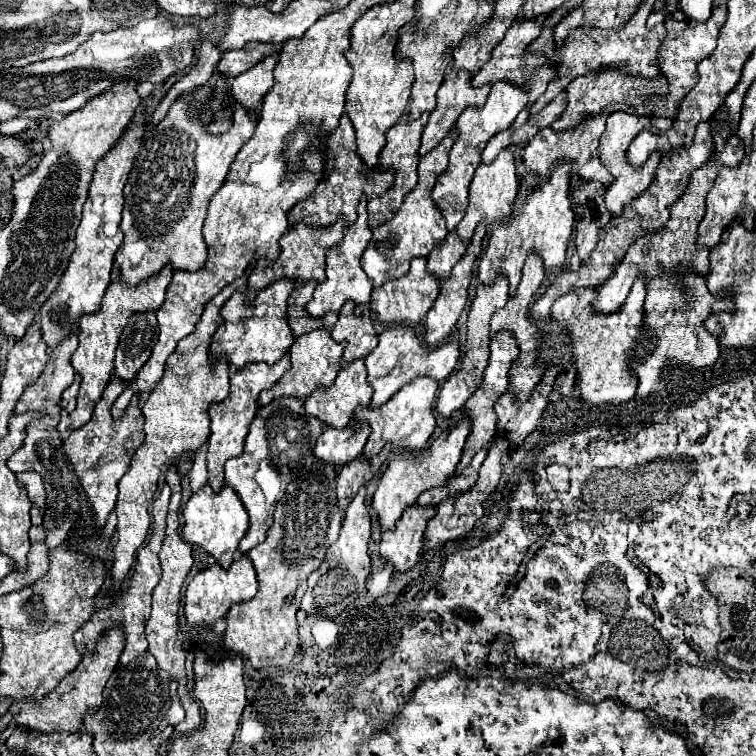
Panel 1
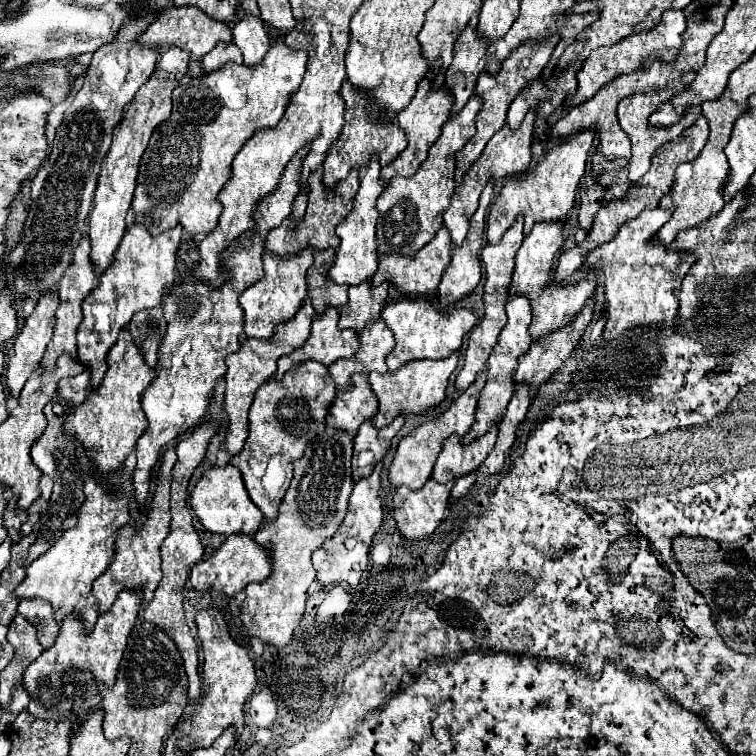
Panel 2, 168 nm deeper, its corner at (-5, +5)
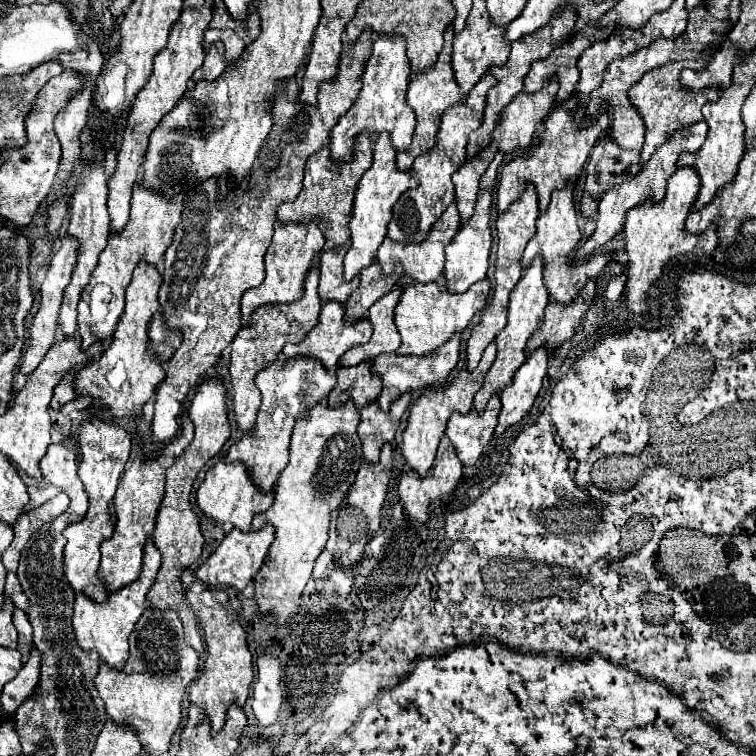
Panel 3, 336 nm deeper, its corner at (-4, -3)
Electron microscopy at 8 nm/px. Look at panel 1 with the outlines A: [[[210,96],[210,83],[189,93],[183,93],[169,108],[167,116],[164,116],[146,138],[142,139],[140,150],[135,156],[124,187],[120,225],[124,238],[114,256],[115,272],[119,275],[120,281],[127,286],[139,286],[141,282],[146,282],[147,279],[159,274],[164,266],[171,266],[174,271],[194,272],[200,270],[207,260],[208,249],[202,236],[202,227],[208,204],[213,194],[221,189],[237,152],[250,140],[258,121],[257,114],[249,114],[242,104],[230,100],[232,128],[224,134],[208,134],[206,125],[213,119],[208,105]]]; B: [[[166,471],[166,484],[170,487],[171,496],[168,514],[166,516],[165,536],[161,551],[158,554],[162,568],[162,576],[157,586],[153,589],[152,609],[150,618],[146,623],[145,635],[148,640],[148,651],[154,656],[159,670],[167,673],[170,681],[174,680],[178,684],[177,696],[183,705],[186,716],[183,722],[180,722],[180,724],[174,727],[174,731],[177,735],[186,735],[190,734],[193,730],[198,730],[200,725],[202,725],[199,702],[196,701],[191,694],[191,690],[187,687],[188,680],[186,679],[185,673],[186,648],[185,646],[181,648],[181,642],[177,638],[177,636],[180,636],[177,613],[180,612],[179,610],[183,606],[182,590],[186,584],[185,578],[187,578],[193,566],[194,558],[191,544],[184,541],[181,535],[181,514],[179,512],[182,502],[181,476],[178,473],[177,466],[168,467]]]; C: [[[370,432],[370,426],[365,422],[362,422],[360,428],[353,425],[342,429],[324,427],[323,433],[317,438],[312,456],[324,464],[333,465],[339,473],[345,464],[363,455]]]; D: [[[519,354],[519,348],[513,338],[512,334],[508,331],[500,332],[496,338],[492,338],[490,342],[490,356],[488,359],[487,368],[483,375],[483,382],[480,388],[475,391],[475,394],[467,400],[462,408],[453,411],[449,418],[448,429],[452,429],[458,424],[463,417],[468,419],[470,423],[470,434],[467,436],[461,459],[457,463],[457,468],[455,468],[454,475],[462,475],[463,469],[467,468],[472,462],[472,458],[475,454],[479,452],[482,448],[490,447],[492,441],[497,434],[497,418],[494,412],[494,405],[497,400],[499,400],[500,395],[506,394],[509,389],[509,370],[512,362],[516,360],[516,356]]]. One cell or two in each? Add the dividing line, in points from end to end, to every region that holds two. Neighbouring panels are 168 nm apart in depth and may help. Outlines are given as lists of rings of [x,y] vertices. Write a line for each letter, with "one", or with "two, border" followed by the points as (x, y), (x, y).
A: one
B: one
C: one
D: one

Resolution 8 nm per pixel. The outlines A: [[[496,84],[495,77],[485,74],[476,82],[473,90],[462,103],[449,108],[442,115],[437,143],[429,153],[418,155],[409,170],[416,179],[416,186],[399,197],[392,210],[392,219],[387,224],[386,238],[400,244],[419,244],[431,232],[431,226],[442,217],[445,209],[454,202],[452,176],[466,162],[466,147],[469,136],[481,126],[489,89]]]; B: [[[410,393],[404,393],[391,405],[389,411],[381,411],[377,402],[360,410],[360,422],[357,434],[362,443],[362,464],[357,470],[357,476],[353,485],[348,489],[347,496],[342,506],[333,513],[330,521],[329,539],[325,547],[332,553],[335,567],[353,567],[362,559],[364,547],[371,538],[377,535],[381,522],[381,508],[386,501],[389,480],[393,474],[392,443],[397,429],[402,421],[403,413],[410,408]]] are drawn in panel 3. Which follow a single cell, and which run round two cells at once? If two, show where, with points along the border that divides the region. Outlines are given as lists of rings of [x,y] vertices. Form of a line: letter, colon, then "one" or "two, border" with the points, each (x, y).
A: one
B: two, border (389, 443), (387, 442), (380, 449), (379, 459), (376, 464), (363, 463)

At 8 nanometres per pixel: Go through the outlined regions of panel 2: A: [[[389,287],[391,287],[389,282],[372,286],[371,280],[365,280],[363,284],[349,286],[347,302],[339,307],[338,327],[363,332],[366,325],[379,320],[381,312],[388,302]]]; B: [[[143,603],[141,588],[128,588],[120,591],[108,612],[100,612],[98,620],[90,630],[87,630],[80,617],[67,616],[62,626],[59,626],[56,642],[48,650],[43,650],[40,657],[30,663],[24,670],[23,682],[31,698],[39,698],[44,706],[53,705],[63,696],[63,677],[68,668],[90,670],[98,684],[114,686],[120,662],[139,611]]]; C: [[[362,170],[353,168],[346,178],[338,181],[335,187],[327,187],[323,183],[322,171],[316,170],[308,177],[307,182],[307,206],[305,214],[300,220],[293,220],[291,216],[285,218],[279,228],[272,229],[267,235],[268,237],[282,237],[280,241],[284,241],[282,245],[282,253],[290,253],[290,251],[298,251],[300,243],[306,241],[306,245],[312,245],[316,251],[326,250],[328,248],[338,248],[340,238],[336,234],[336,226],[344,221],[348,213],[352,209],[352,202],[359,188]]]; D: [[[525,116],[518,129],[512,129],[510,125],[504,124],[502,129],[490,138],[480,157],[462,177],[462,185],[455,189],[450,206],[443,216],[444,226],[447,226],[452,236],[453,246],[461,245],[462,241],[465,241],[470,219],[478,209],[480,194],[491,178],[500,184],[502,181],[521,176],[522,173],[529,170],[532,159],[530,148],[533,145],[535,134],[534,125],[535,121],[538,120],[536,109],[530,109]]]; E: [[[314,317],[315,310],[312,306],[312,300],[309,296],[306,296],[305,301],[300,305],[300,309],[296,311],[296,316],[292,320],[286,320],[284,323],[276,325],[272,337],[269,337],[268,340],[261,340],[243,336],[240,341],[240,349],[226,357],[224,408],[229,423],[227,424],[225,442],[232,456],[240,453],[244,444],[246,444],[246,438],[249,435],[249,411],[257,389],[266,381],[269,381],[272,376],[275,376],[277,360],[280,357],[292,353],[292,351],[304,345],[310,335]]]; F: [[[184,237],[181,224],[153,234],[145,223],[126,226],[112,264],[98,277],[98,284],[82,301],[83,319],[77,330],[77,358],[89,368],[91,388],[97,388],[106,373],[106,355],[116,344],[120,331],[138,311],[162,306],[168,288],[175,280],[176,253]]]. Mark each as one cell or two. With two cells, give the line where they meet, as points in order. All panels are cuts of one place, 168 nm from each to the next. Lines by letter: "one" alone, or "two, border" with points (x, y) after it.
A: one
B: one
C: one
D: one
E: one
F: one

